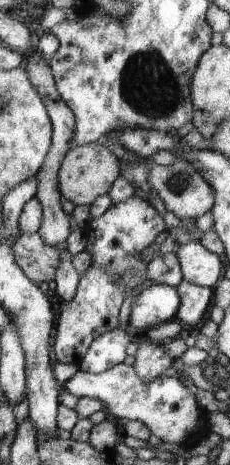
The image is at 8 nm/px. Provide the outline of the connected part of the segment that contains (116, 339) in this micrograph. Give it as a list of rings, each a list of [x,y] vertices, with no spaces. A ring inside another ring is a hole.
[[[121,327],[100,335],[87,349],[87,353],[78,364],[79,369],[91,374],[112,369],[124,361],[129,343],[132,343],[131,337]]]

